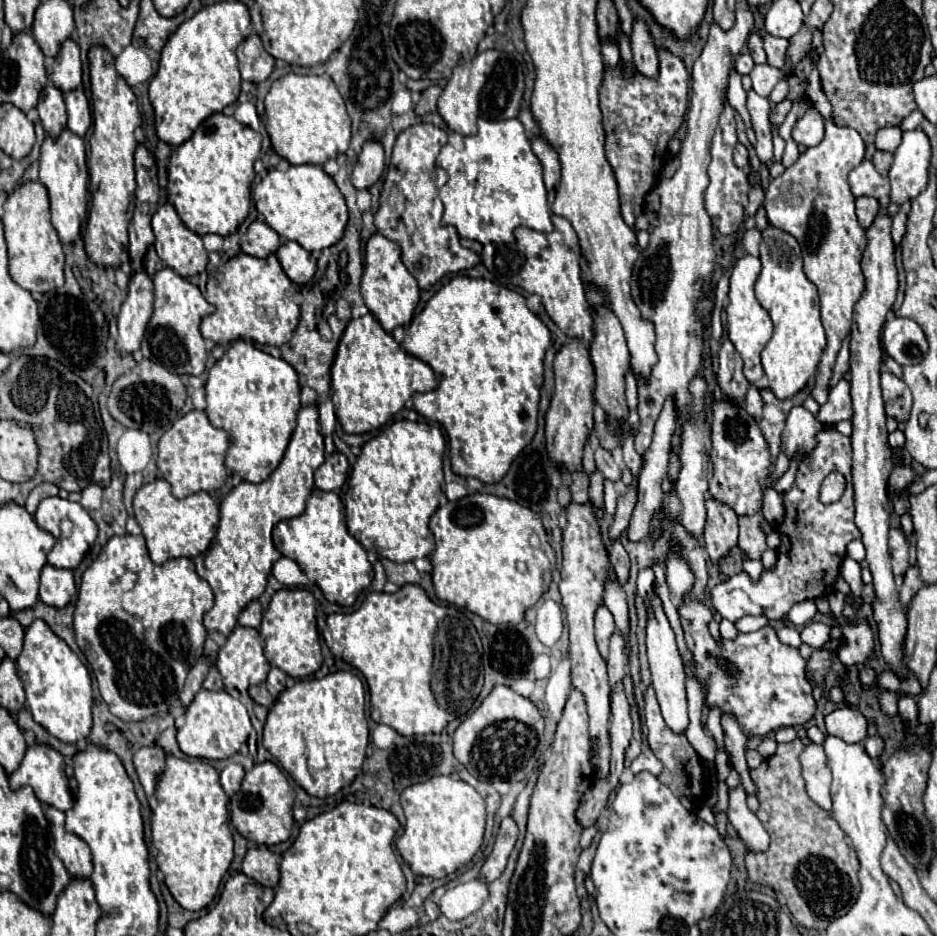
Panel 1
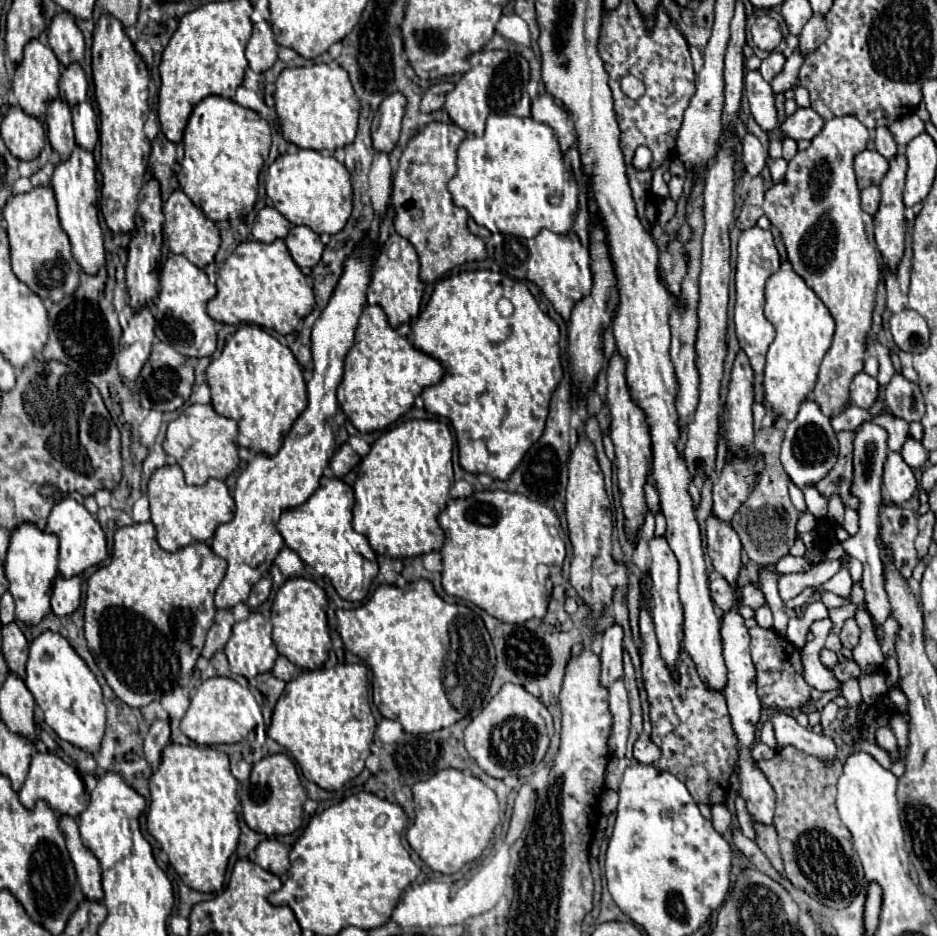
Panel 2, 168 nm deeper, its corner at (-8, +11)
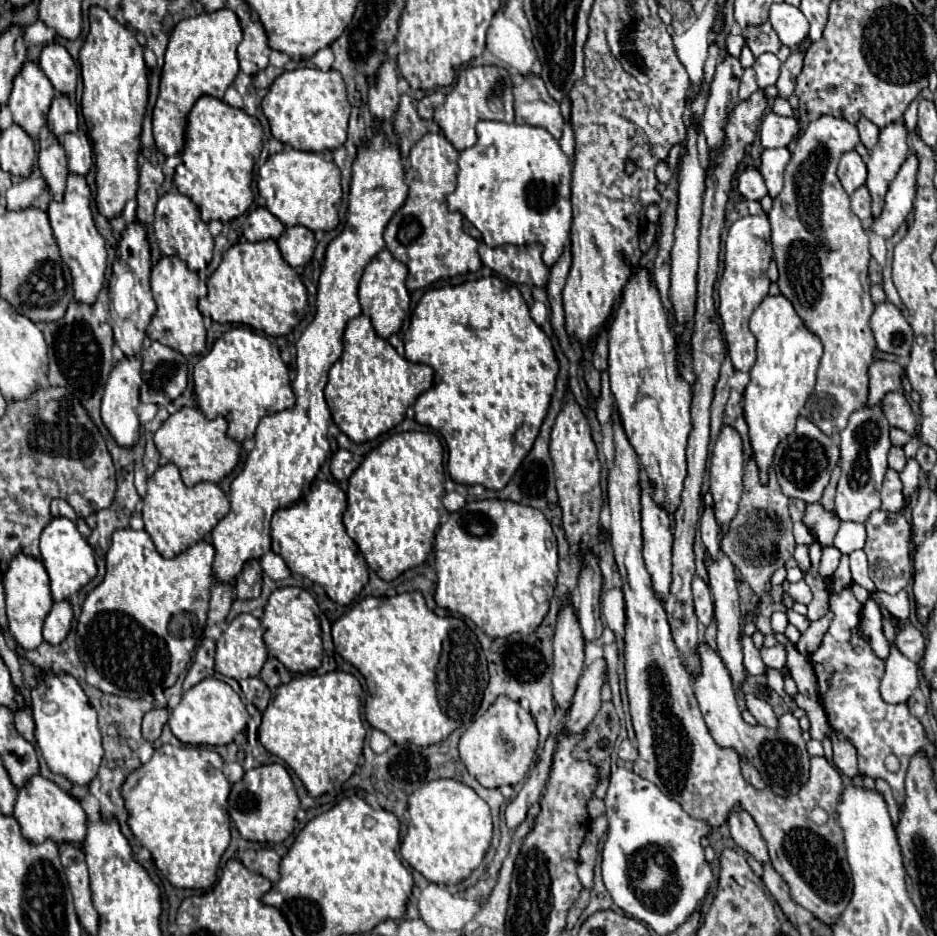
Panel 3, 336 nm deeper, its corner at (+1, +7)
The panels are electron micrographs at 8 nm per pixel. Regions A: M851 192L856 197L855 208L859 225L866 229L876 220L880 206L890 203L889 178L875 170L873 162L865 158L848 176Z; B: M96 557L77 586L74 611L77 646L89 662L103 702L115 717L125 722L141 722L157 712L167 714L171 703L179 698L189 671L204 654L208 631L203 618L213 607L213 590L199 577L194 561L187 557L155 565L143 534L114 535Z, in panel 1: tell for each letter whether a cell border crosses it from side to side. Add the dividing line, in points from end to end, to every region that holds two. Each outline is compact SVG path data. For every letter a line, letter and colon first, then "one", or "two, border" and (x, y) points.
A: two, border (856, 197), (863, 195), (873, 196), (881, 204)
B: one

